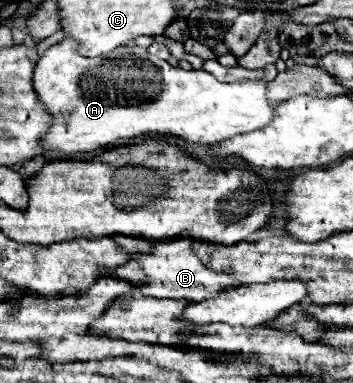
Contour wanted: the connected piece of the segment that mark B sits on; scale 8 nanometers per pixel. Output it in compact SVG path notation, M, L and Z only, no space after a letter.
M176 238L170 242L152 242L152 250L148 254L132 254L132 258L114 270L114 278L128 278L128 282L140 282L140 292L152 298L172 298L186 302L200 302L204 298L212 298L220 294L226 286L238 286L236 276L226 272L214 272L206 268L190 248L190 240Z

